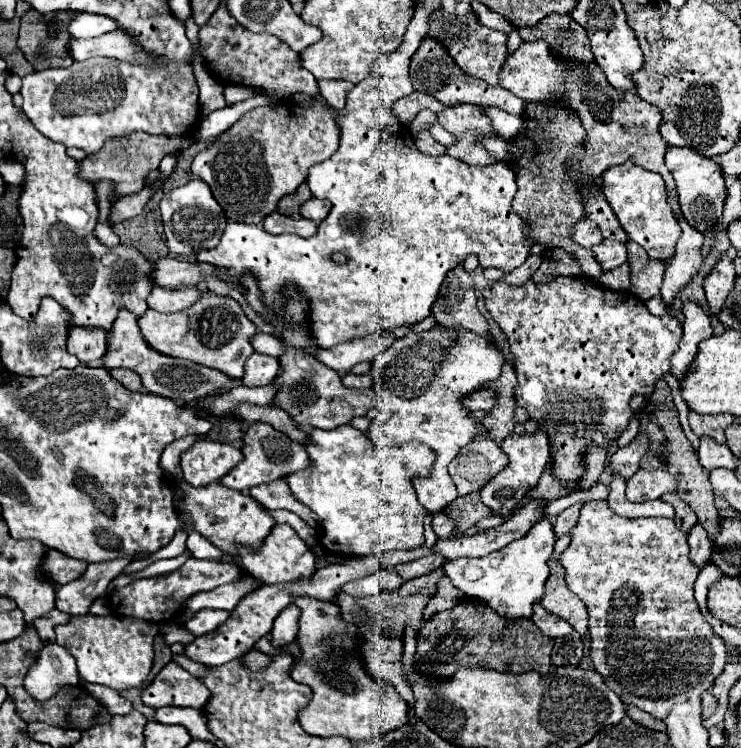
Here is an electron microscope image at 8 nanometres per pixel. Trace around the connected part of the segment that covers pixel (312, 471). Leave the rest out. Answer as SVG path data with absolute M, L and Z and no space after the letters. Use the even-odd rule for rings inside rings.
M344 424L334 430L314 428L310 436L312 442L316 442L306 446L312 466L286 476L286 482L292 494L320 516L324 528L322 546L328 548L326 552L338 556L372 556L390 550L412 550L424 544L422 522L426 510L416 498L412 480L430 476L432 464L436 462L436 454L426 444L412 440L410 444L400 444L396 448L376 448L376 444L368 440L368 434L352 428L350 424Z

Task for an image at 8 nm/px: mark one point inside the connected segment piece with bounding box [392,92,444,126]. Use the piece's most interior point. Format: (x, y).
(406, 108)

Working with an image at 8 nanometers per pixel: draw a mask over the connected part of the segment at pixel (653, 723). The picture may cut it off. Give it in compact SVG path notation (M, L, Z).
M628 706L628 716L630 716L636 724L640 724L640 726L646 726L646 728L650 728L650 730L666 732L666 728L664 728L664 724L662 724L660 720L652 718L648 712L644 712L644 710L636 708L636 706Z

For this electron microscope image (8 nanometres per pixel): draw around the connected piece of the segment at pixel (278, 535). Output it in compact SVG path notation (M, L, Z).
M276 524L270 534L264 538L260 550L250 552L250 548L240 548L240 558L244 570L256 576L264 584L278 584L278 582L294 582L300 578L310 578L316 570L316 556L312 556L310 548L300 540L300 536L288 524Z

